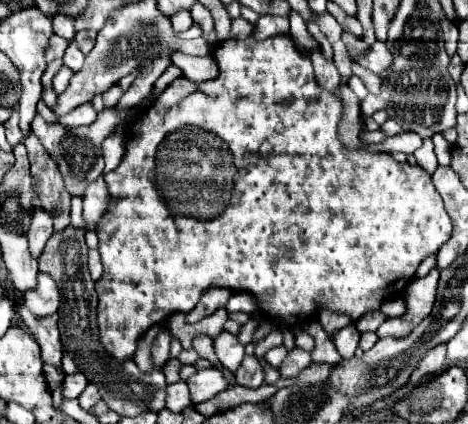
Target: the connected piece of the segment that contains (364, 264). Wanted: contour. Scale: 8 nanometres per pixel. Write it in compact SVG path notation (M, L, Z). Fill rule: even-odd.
M279 35L265 41L257 41L255 37L247 37L243 41L227 39L216 46L212 56L219 63L221 75L205 83L193 83L185 77L175 79L139 119L133 119L127 125L127 133L131 135L125 135L123 161L115 171L105 175L113 199L109 203L109 211L97 223L103 277L95 283L95 287L99 293L97 315L101 343L117 361L131 359L139 337L149 327L165 323L169 313L191 311L209 287L229 287L231 291L253 293L261 315L289 325L307 321L321 309L337 311L347 315L351 321L357 321L365 313L379 309L385 299L405 293L405 287L411 283L421 261L429 255L435 255L439 247L451 237L451 219L443 207L441 195L431 183L429 173L425 173L419 165L397 163L389 153L371 153L367 151L365 143L359 151L349 151L341 145L337 139L337 125L343 105L315 81L309 55L299 51L289 35ZM263 145L267 147L265 157L260 159L258 154L249 155L261 151Z

